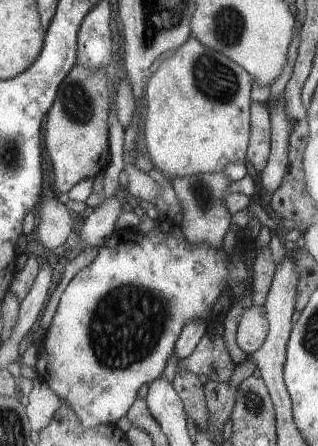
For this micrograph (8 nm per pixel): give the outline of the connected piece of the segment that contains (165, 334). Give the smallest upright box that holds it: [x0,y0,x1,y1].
[35,221,251,429]

